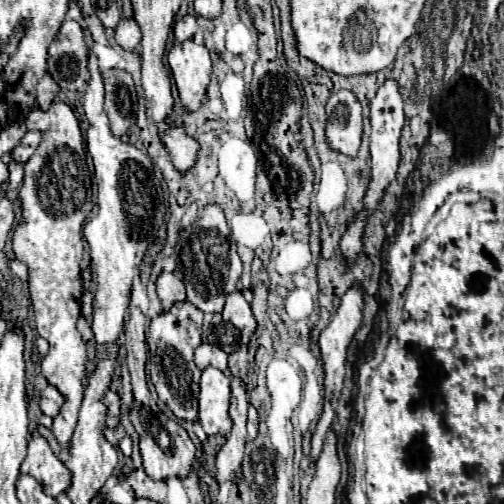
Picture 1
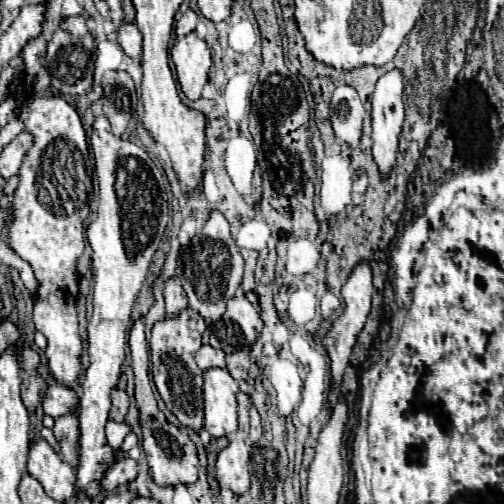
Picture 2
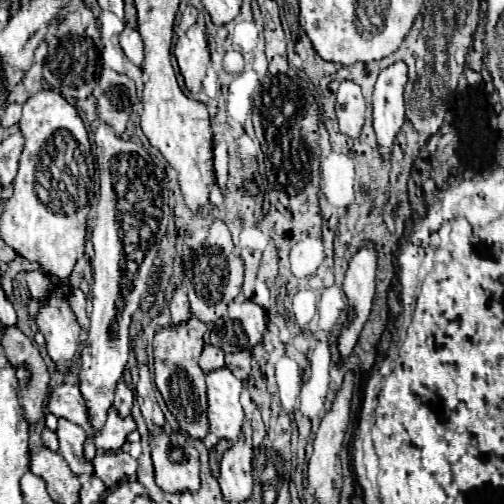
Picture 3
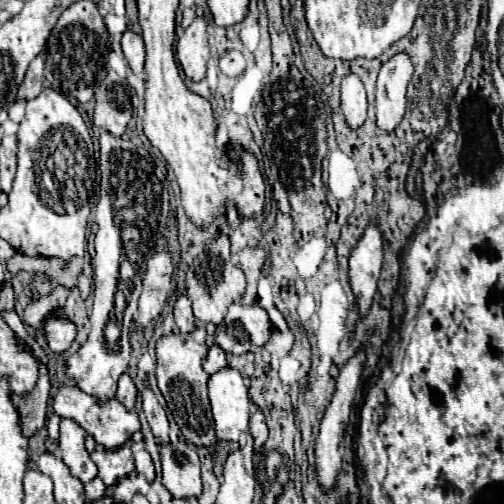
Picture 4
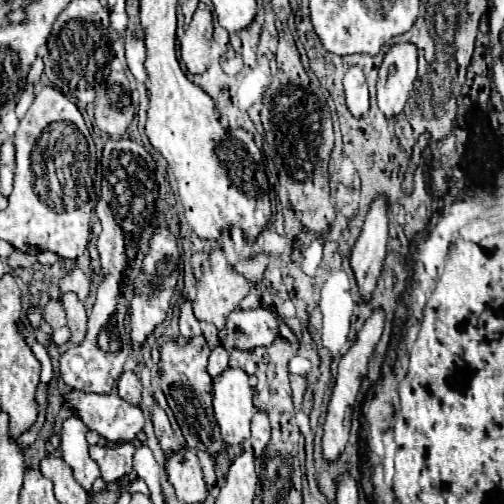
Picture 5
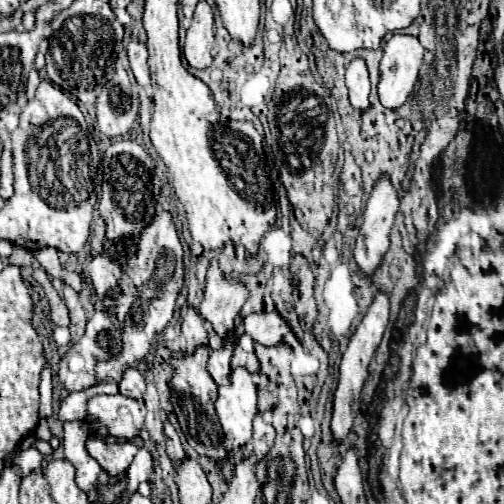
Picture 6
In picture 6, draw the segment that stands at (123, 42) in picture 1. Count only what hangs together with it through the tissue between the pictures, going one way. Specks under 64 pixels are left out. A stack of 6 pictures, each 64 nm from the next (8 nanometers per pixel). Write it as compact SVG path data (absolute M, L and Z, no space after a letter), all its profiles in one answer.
M130 42L128 44L128 56L130 56L130 66L132 66L132 72L136 76L136 82L140 86L148 86L150 84L150 70L148 70L148 50L144 44L140 42Z

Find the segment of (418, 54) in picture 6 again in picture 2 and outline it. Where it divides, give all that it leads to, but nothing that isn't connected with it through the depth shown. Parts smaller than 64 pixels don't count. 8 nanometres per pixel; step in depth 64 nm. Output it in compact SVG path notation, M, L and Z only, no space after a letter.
M394 68L380 76L376 82L376 90L372 96L372 152L374 160L380 168L382 174L390 174L394 164L396 164L396 148L398 148L398 136L402 132L402 122L404 122L404 102L402 102L402 88L404 88L404 76L400 68Z

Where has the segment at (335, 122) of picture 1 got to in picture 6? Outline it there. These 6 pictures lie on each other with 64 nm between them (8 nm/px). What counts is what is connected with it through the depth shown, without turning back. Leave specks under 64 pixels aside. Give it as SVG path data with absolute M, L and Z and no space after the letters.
M354 58L346 68L346 86L350 90L350 104L358 110L366 110L370 106L370 78L366 62L362 58Z

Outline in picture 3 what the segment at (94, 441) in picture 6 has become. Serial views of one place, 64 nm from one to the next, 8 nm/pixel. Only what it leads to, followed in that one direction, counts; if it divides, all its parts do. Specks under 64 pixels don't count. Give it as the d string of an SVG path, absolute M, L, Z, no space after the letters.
M98 452L92 460L94 474L108 490L116 488L122 480L136 478L138 462L128 452Z

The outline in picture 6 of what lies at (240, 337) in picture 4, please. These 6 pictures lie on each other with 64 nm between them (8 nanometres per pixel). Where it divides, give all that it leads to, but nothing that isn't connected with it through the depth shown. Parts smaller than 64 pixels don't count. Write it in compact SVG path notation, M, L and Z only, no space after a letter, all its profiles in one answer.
M260 312L260 314L252 314L246 320L240 322L244 328L244 334L252 336L256 342L264 344L264 346L276 346L284 340L284 336L288 332L292 332L290 324L278 314L268 314L268 312Z

